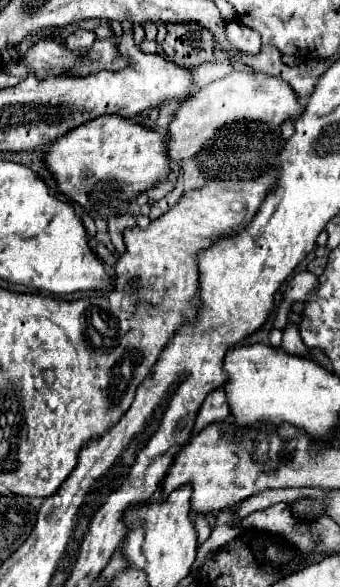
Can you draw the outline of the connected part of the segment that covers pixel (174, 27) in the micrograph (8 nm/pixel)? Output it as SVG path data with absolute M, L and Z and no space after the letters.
M168 24L166 40L162 42L168 60L182 68L196 68L204 62L214 60L216 40L204 26L196 24Z

